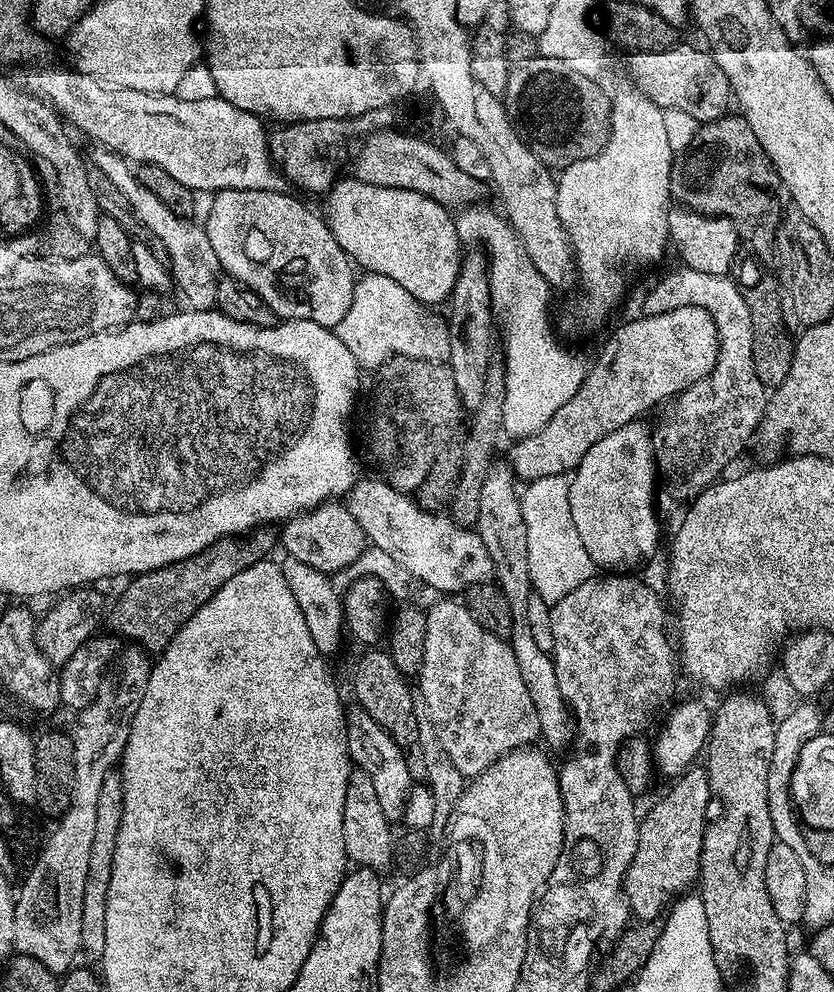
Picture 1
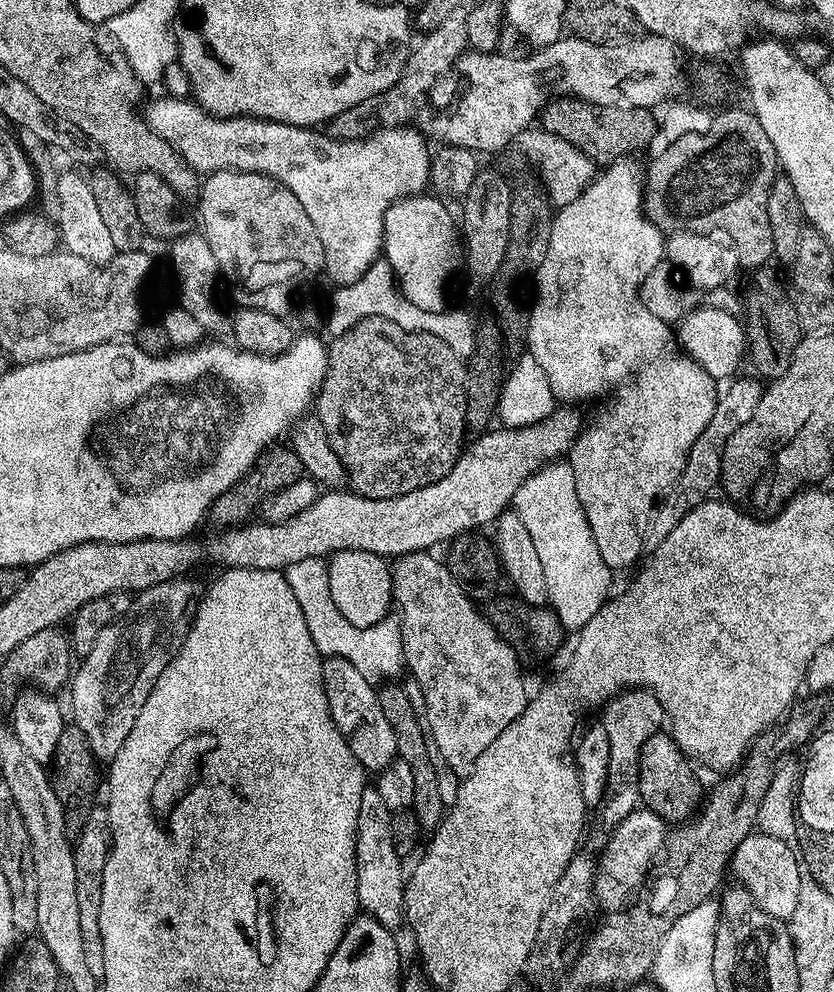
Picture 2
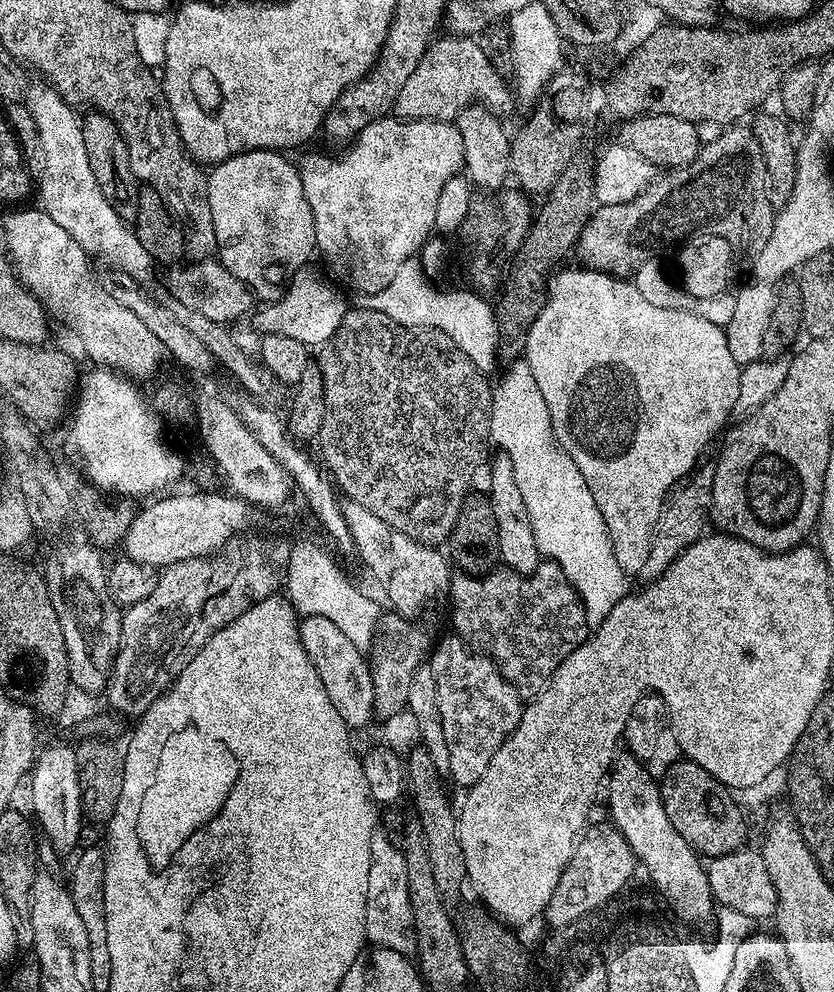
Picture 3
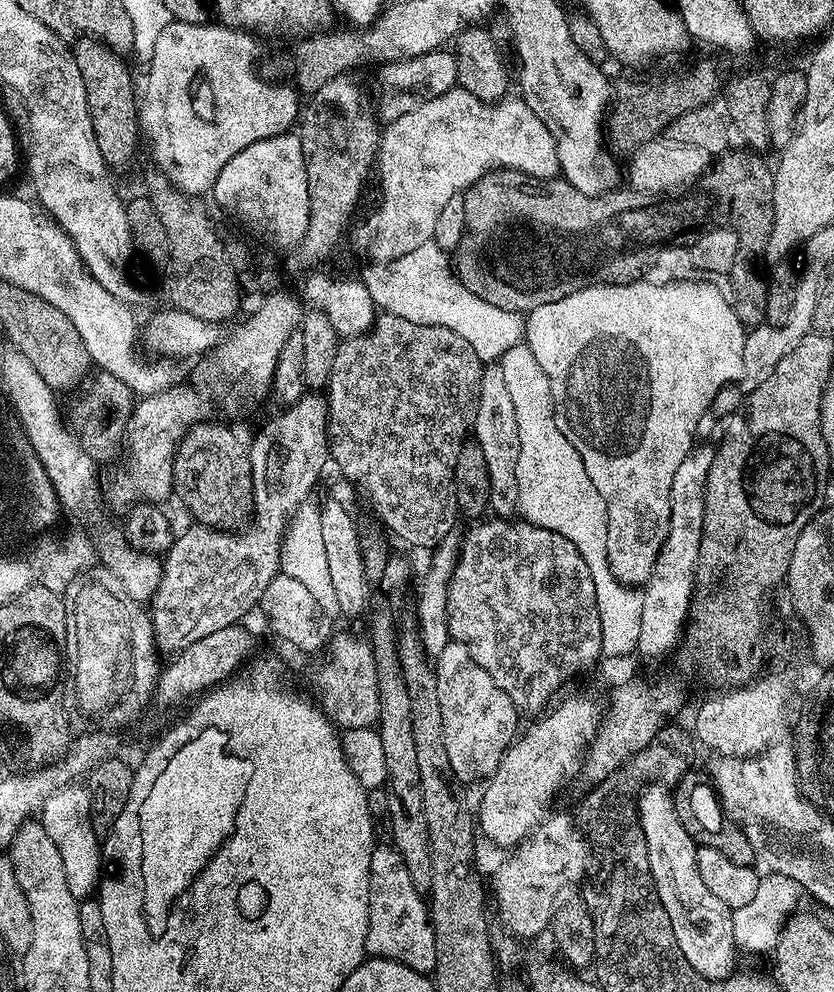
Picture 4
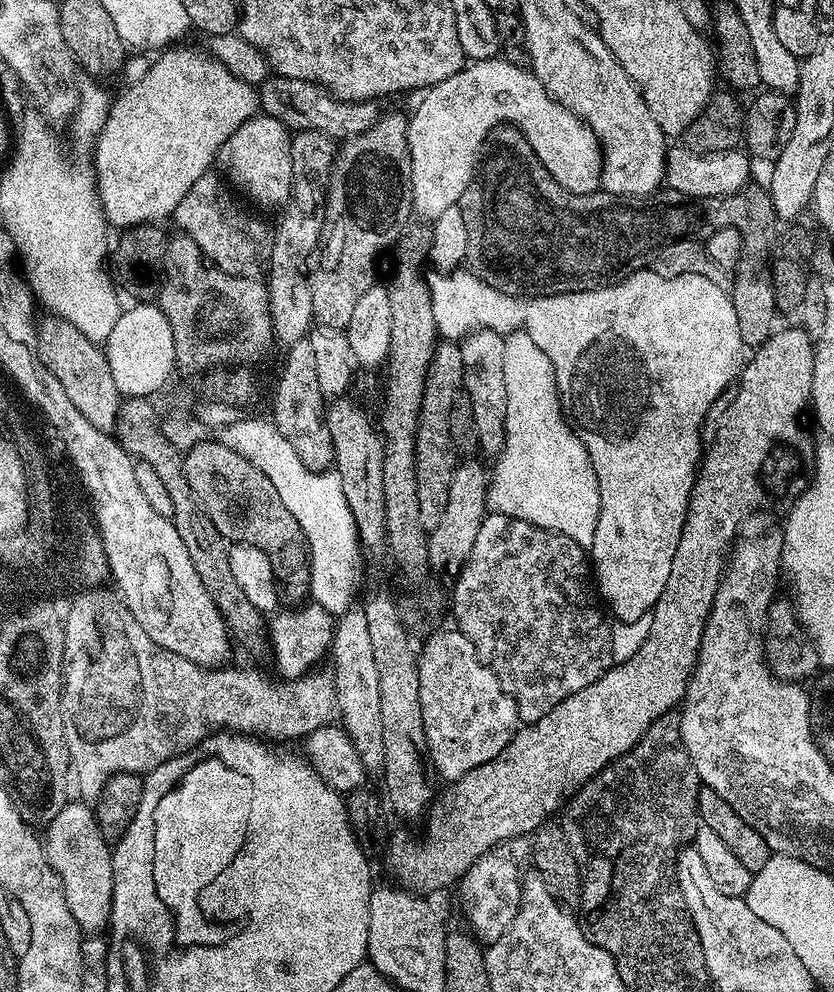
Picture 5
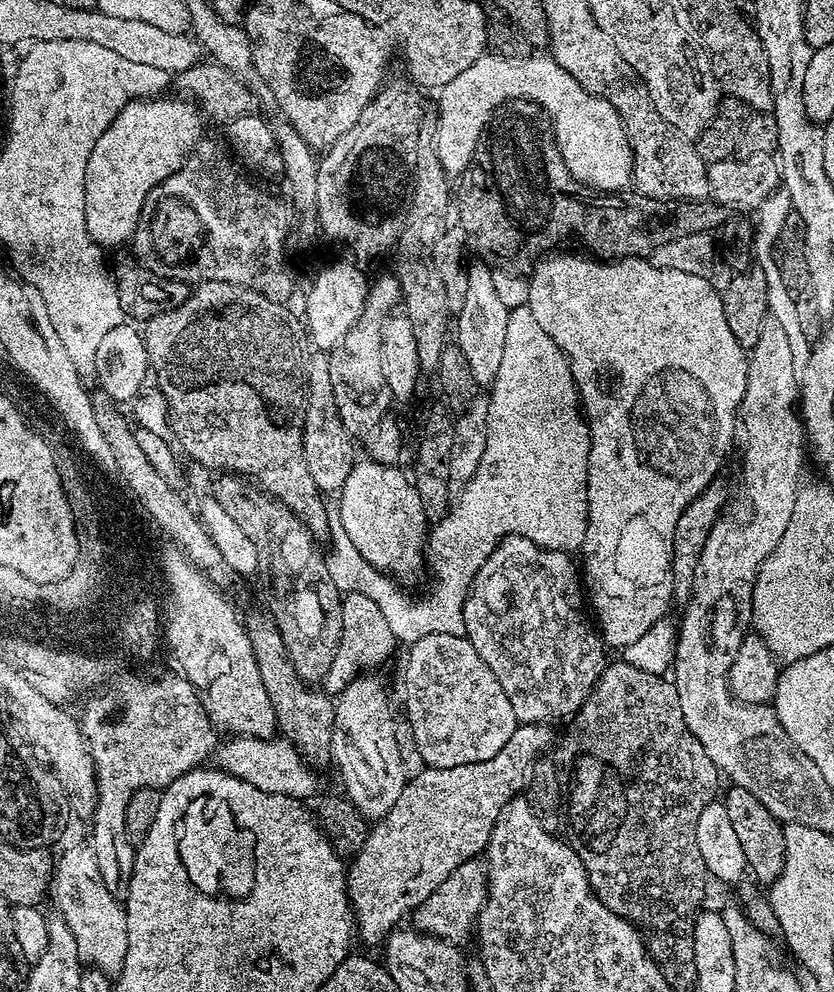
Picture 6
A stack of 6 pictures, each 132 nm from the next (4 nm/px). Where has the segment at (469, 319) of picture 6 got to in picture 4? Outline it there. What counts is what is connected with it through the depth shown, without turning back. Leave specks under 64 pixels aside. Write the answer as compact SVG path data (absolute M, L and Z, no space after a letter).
M489 363L484 369L480 383L480 401L476 411L474 440L479 444L482 454L486 454L486 470L490 470L488 508L496 511L493 513L500 518L515 517L520 506L518 478L516 477L516 459L520 453L520 441L516 439L517 434L518 422L514 414L514 402L510 398L510 390L502 378L499 363Z

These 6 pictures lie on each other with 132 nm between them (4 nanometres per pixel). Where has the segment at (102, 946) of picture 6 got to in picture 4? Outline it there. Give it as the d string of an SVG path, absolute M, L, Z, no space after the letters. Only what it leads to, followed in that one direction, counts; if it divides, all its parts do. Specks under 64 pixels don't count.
M76 787L59 789L49 797L40 808L38 819L46 834L50 834L54 846L58 846L58 855L62 857L62 866L66 869L66 886L70 886L70 894L81 901L89 899L97 891L102 879L102 844L98 836L96 840L96 832L92 829L94 809L87 787Z

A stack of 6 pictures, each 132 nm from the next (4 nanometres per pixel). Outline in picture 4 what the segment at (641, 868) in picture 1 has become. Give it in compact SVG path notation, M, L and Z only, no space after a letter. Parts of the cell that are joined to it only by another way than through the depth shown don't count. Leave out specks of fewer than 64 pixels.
M549 815L531 838L525 840L509 855L513 856L497 870L496 877L492 880L496 900L503 906L498 910L498 914L506 918L506 922L516 928L516 932L536 932L537 929L544 926L547 917L552 916L552 912L555 912L556 908L560 908L560 904L568 905L568 895L574 895L573 889L576 888L576 881L580 880L581 872L584 872L585 864L587 864L588 849L584 845L584 840L580 839L579 832L576 832L569 823L572 816L556 815Z

